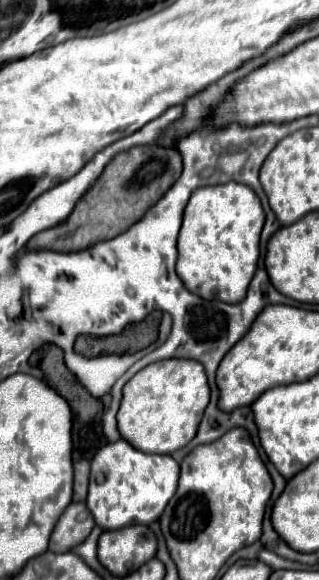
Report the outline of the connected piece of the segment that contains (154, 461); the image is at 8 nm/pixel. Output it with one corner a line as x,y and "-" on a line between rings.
119,439
101,447
91,459
91,481
87,507
95,523
103,529
121,529
137,523
153,523
161,517
165,505
175,495
179,483
179,463
171,455
143,453
129,441

